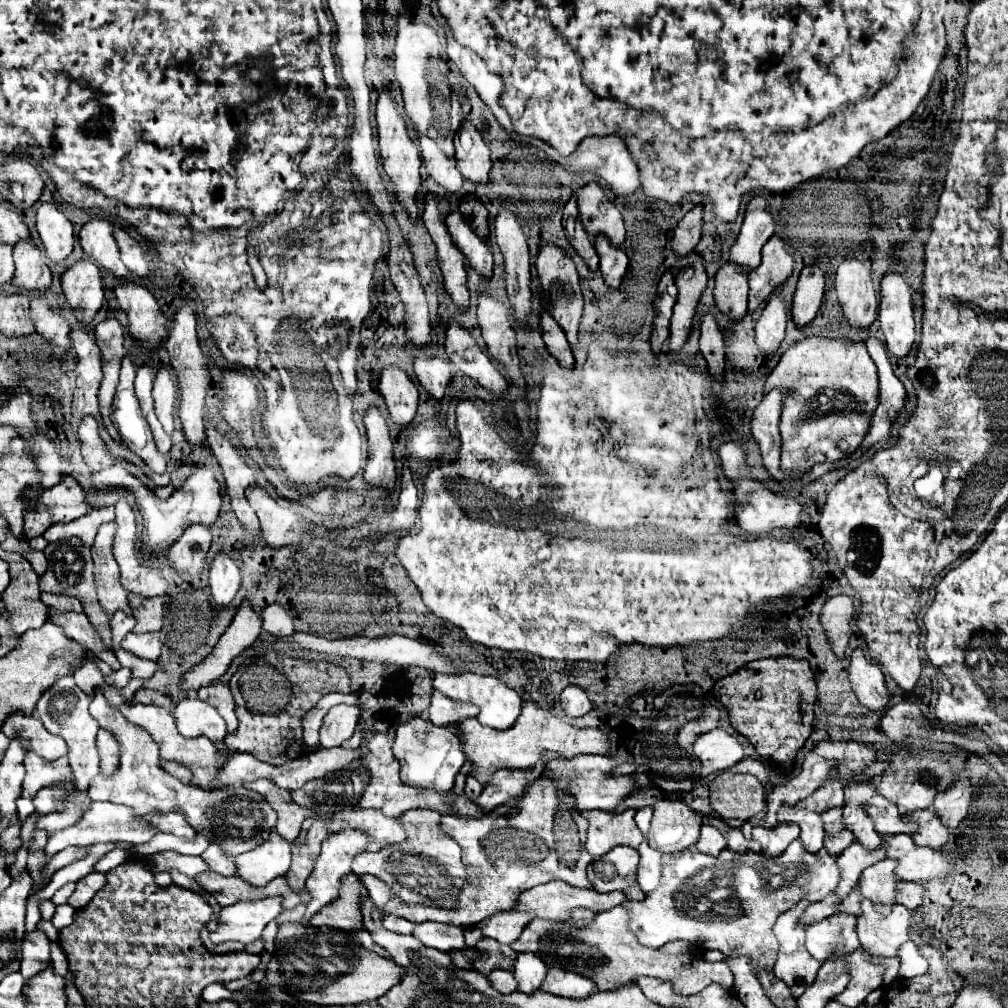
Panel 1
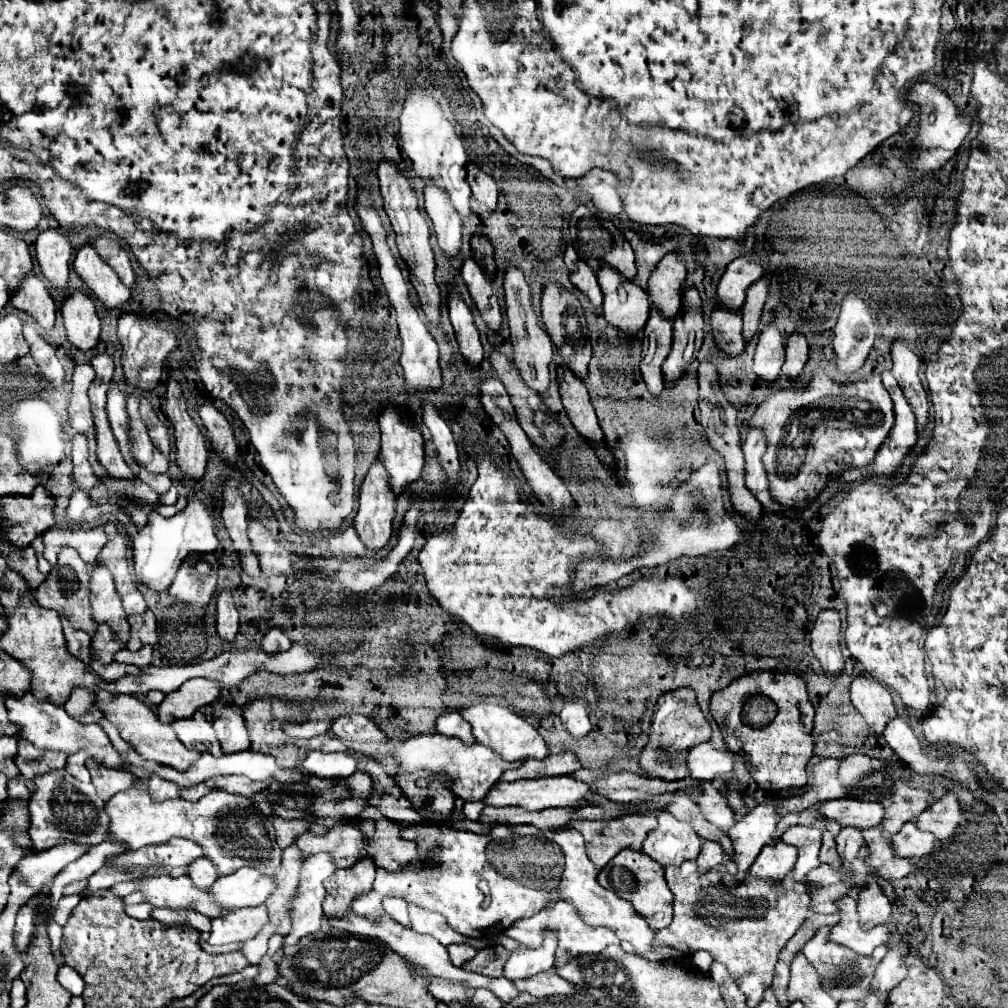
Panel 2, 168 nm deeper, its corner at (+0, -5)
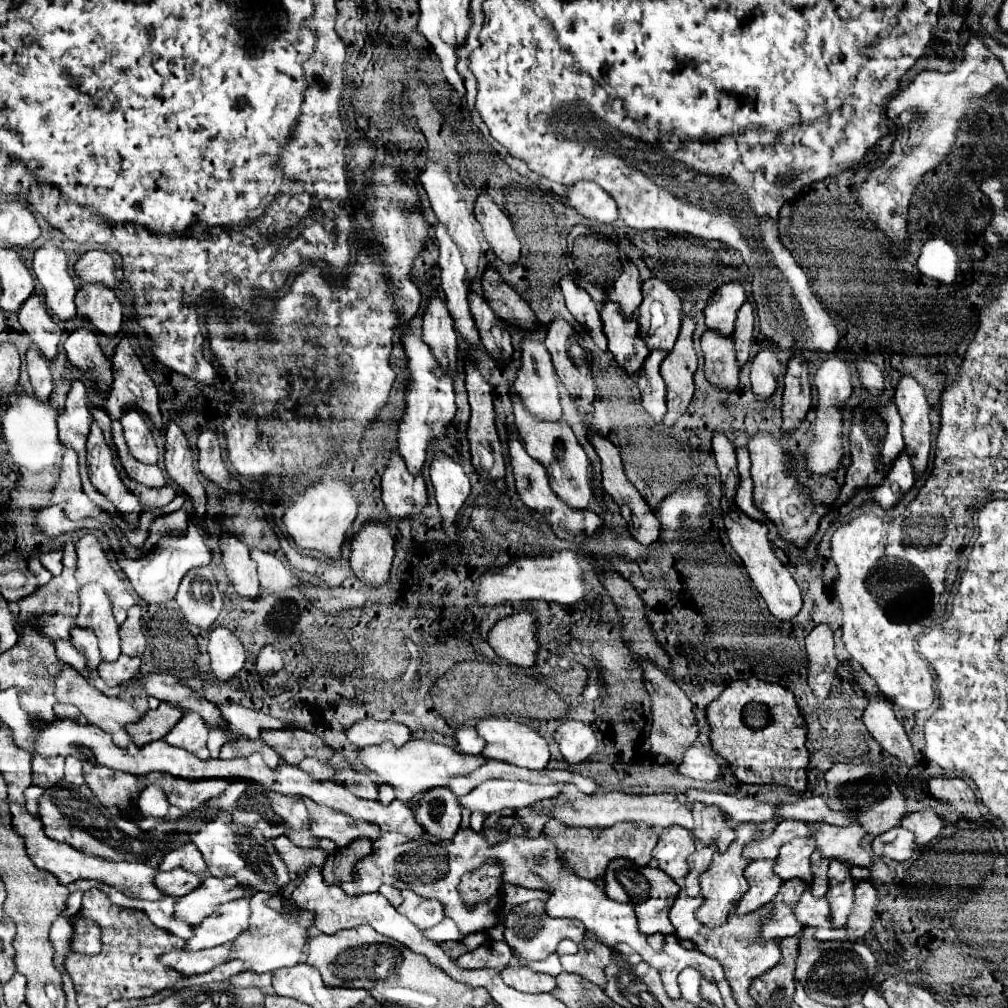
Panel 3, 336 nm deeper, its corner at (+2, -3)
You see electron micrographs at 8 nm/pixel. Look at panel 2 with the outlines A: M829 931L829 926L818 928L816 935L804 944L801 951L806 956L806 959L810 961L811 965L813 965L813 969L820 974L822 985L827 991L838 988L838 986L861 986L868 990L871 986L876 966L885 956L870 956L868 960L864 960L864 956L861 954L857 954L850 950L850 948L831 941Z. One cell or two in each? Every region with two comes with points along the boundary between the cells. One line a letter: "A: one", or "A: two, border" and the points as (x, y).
A: one

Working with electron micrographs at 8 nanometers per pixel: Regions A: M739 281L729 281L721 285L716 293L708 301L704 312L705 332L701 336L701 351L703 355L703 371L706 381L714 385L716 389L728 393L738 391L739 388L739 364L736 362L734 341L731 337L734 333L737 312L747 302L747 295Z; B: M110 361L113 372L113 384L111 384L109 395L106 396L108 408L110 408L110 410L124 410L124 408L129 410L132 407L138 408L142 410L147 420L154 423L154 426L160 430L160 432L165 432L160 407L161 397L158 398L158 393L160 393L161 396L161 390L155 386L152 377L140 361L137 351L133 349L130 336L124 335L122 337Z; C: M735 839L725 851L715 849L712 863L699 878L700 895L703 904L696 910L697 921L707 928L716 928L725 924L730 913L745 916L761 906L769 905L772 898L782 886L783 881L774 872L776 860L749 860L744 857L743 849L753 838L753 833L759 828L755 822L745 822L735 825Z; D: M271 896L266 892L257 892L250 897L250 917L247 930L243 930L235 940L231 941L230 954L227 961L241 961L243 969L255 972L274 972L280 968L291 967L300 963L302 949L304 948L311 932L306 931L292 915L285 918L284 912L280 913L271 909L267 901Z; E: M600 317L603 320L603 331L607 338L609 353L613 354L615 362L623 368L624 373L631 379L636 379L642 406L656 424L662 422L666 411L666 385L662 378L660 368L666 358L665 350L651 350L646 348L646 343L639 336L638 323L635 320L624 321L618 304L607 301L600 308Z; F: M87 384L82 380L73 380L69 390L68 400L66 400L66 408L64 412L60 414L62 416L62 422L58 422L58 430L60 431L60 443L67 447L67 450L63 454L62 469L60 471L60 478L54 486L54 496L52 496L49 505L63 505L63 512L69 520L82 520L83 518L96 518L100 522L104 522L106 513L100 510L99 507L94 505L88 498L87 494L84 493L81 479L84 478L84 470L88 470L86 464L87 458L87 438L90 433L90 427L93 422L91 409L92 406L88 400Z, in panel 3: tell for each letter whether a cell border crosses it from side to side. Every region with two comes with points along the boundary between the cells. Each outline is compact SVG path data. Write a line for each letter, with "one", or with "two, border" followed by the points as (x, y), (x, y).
A: two, border (705, 329), (718, 333), (730, 337)
B: one
C: two, border (751, 861), (743, 871), (748, 888), (734, 911)
D: one
E: two, border (650, 351), (643, 361), (643, 365), (636, 378)
F: two, border (67, 448), (71, 447), (76, 452), (80, 479)

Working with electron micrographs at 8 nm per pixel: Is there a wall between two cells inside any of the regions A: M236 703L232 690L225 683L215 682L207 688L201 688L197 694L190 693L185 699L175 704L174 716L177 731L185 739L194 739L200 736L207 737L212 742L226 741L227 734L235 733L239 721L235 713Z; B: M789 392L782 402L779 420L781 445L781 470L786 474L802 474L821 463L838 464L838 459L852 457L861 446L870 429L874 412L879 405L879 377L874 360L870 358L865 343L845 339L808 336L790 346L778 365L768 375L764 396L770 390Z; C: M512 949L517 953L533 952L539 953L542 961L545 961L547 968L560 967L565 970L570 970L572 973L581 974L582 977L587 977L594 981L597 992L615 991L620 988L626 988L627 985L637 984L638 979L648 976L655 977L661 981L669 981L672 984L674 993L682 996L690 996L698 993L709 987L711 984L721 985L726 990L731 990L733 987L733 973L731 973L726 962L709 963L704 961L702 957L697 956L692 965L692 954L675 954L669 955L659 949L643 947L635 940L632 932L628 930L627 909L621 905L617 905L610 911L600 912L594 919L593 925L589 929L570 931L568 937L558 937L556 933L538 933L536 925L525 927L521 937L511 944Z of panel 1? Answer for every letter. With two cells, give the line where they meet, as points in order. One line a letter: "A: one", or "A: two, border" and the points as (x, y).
A: two, border (197, 694), (199, 698), (209, 702), (215, 708), (225, 722), (227, 733)
B: one
C: one

